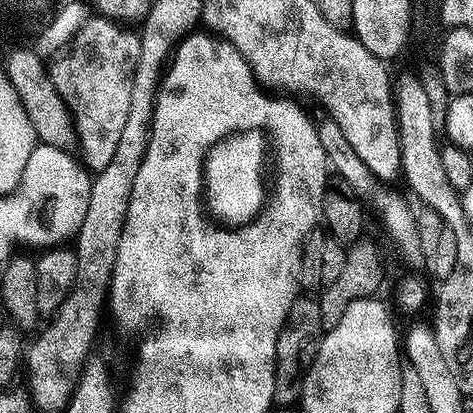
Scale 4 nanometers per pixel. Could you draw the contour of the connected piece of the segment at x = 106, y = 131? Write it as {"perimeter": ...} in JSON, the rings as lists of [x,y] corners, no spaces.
{"perimeter":[[[90,17],[86,26],[81,27],[70,40],[66,51],[48,70],[52,77],[52,85],[56,85],[56,93],[66,102],[66,108],[74,119],[74,134],[77,148],[81,151],[81,162],[87,171],[97,173],[112,161],[112,153],[116,153],[116,145],[120,142],[120,133],[124,129],[124,121],[128,118],[128,104],[132,98],[132,77],[136,73],[136,65],[140,58],[141,41],[133,31],[125,31],[125,26],[105,17]]]}

